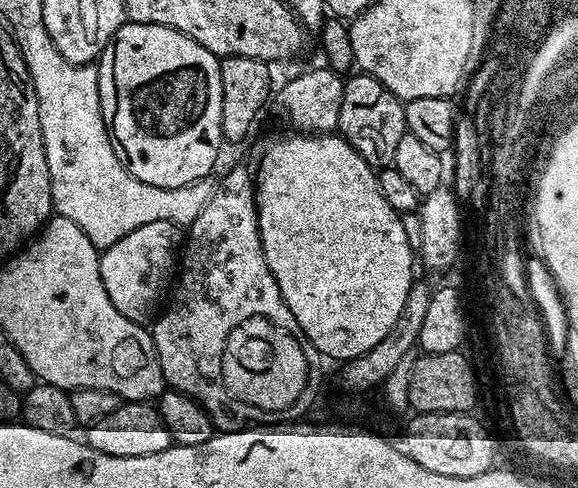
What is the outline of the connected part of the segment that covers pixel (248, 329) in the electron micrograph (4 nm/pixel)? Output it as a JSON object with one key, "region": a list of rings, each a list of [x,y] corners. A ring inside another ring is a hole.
{"region":[[[252,316],[236,327],[227,337],[226,347],[223,349],[222,381],[229,396],[247,406],[274,414],[287,412],[290,406],[297,404],[303,398],[305,383],[308,381],[308,364],[303,342],[299,342],[294,336],[296,335],[280,329],[267,316]]]}

